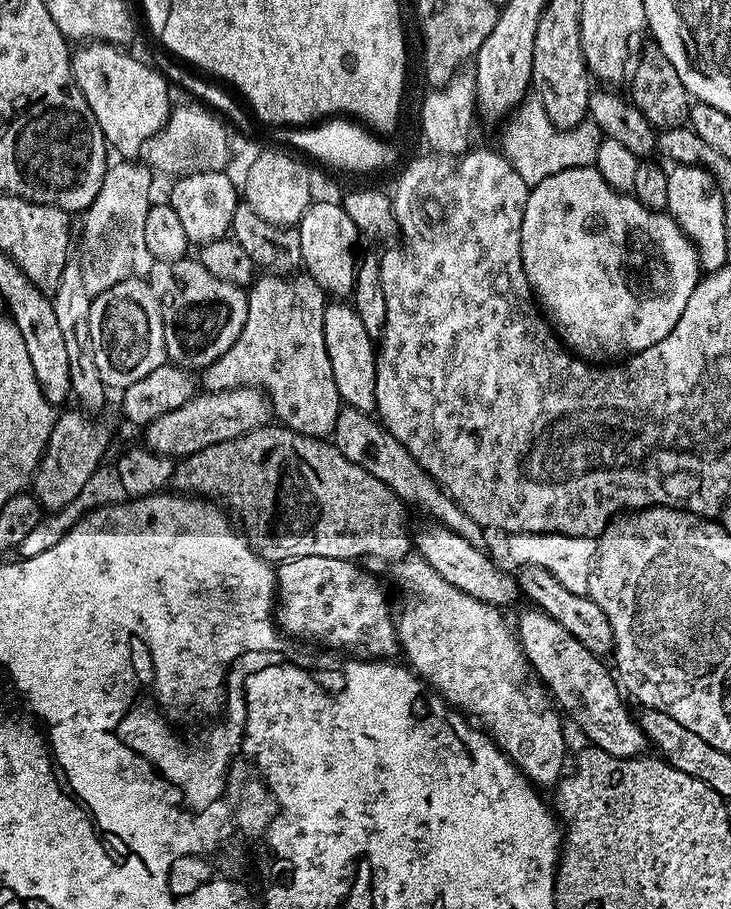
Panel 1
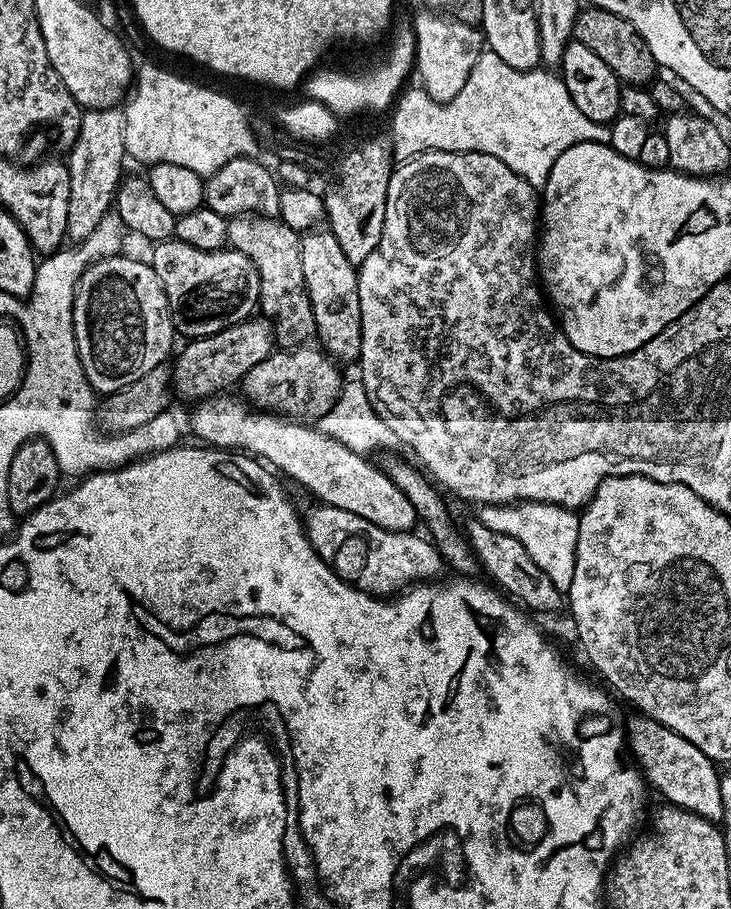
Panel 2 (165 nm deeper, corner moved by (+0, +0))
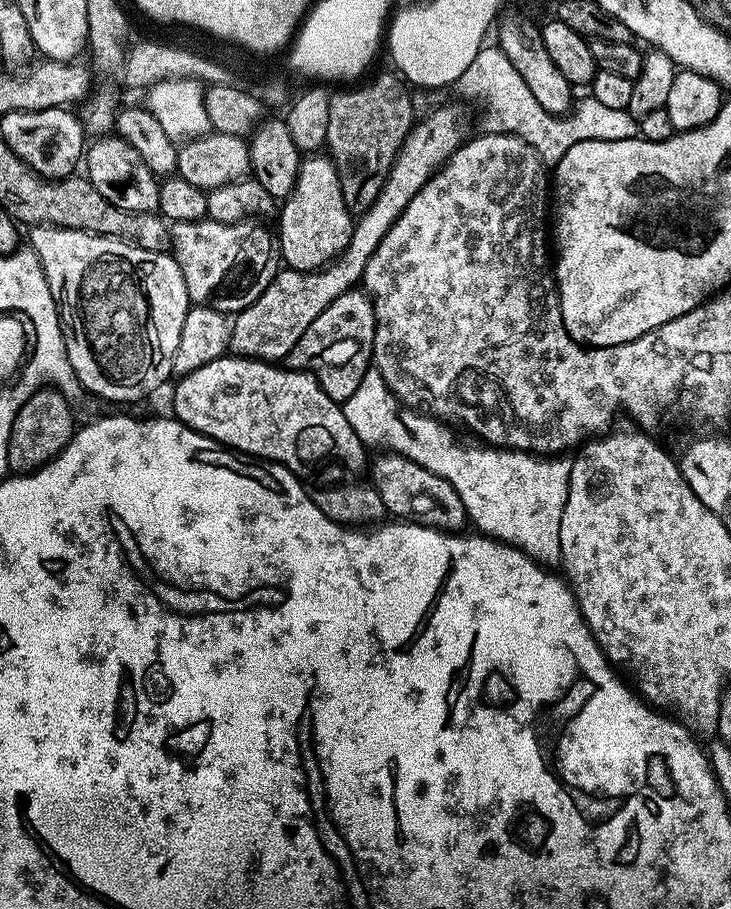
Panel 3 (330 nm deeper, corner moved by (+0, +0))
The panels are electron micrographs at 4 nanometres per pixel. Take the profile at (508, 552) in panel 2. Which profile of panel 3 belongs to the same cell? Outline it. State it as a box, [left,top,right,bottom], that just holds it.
[370,450,468,532]

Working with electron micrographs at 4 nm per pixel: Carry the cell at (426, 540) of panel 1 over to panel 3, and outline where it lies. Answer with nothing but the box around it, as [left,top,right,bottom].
[172,354,365,478]

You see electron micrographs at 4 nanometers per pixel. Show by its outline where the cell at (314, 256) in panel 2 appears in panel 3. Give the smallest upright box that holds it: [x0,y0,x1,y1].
[278,154,354,272]

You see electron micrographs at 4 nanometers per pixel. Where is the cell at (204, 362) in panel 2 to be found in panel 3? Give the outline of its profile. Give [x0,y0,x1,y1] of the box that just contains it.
[228,104,469,361]

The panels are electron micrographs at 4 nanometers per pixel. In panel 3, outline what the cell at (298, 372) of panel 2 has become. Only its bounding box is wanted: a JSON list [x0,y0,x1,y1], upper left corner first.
[286,290,375,401]

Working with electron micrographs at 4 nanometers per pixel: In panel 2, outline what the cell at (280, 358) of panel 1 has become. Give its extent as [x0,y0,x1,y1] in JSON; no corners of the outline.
[228,212,316,349]

